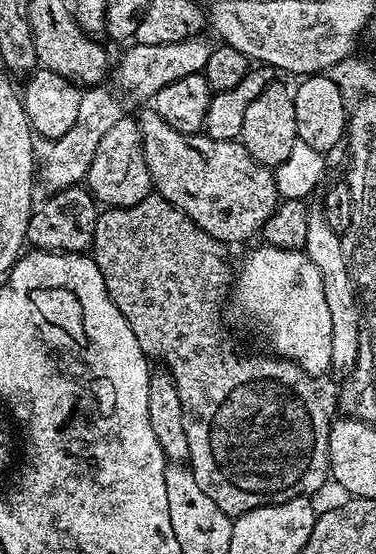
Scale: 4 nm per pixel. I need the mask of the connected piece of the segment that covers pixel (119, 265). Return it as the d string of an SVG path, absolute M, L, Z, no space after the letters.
M152 194L143 198L141 202L126 208L106 207L98 215L95 222L95 238L91 255L99 274L103 274L103 286L107 286L107 294L111 302L123 314L123 318L131 326L139 346L145 351L150 361L162 360L164 367L175 382L175 390L179 390L179 402L183 406L183 427L187 429L187 446L189 447L188 467L192 469L194 478L199 487L211 501L223 510L223 514L236 518L247 514L256 508L271 506L272 504L285 504L296 496L312 497L324 486L325 480L330 479L329 474L329 427L333 424L335 413L339 408L339 388L329 381L328 375L312 376L310 372L304 372L298 364L284 358L274 358L269 354L249 354L246 360L228 360L221 349L221 340L217 337L217 307L221 299L226 299L231 288L231 268L225 261L226 245L216 240L211 234L207 234L183 210L171 206L162 196Z

